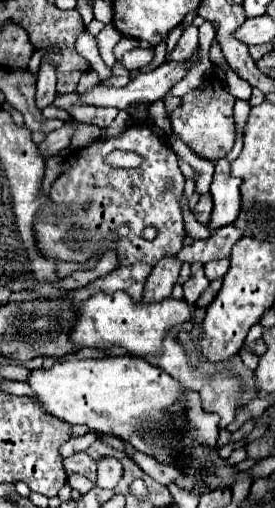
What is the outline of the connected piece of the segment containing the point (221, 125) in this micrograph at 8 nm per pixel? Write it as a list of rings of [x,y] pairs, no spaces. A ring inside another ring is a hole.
[[[216,77],[206,79],[198,89],[184,95],[182,107],[170,115],[172,131],[194,153],[198,153],[198,157],[204,157],[208,161],[218,161],[226,157],[226,153],[234,147],[236,127],[234,127],[232,107],[234,107],[234,97],[224,89],[224,83]]]

